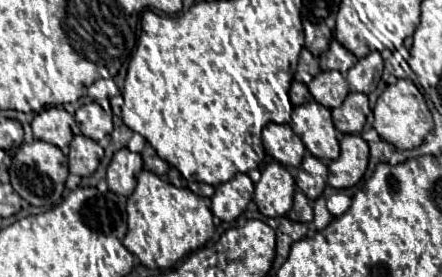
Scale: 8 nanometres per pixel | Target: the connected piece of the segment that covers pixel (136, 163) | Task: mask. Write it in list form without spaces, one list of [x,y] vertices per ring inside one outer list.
[[[120,149],[114,153],[114,157],[108,165],[106,183],[108,183],[110,191],[114,191],[116,195],[130,197],[136,187],[140,171],[142,171],[142,157],[128,149]]]

